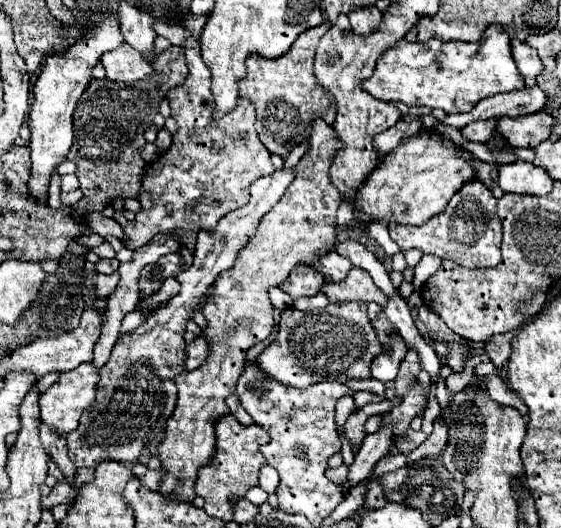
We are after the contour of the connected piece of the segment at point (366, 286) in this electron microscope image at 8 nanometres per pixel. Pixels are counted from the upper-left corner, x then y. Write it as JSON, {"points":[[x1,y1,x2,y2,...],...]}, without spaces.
{"points":[[351,268,351,272,341,282,323,282,319,292,323,292,331,304,377,302,381,308,385,308,389,300,363,268]]}

